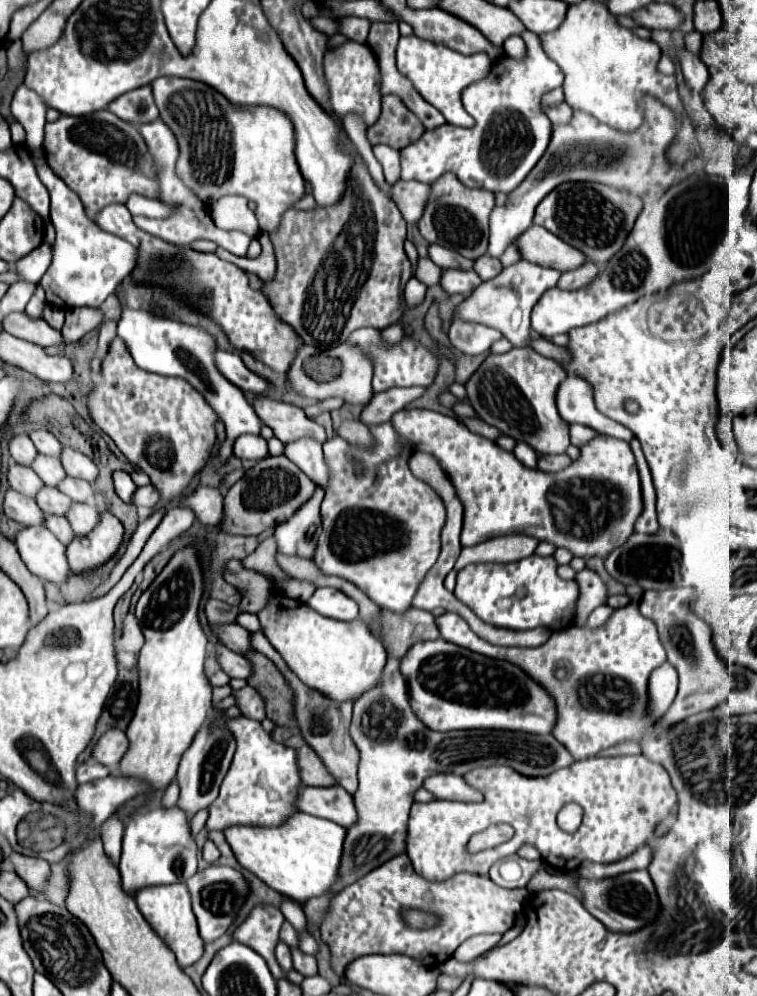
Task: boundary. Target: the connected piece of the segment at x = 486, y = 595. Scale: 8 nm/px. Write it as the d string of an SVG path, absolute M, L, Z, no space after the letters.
M531 555L531 557L525 557L525 559L515 561L515 563L507 563L507 565L501 565L501 563L467 565L463 571L457 573L455 597L461 603L465 603L479 619L483 619L485 623L491 623L495 627L505 627L505 629L545 627L551 631L559 631L559 629L573 625L575 607L577 607L577 599L579 599L579 585L577 585L577 581L565 581L557 575L555 557Z

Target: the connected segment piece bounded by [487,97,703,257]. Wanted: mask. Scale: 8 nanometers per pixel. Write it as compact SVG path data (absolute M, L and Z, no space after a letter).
M653 97L645 99L643 105L647 121L635 133L611 129L581 111L573 113L569 125L553 127L551 143L541 161L535 165L535 171L531 171L527 179L513 193L509 193L505 207L493 209L489 221L491 237L487 253L491 257L501 257L503 251L531 227L535 207L541 203L541 199L565 181L597 181L643 197L647 193L665 193L675 181L697 173L703 167L699 157L687 161L683 167L671 167L665 159L665 149L673 141L679 127L673 113Z

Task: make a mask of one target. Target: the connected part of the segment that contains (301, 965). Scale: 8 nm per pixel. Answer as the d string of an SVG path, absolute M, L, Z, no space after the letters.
M297 947L291 949L291 957L293 957L293 967L303 973L305 977L311 977L317 973L317 959L313 955L305 955L301 953Z

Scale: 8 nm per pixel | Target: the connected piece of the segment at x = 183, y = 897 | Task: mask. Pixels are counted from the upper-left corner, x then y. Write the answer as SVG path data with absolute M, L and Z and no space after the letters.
M185 883L143 887L135 893L135 901L137 901L139 911L147 919L147 923L173 949L179 967L185 969L203 955L203 939L199 937L199 931L197 931L197 919L191 909L191 895L189 895Z

